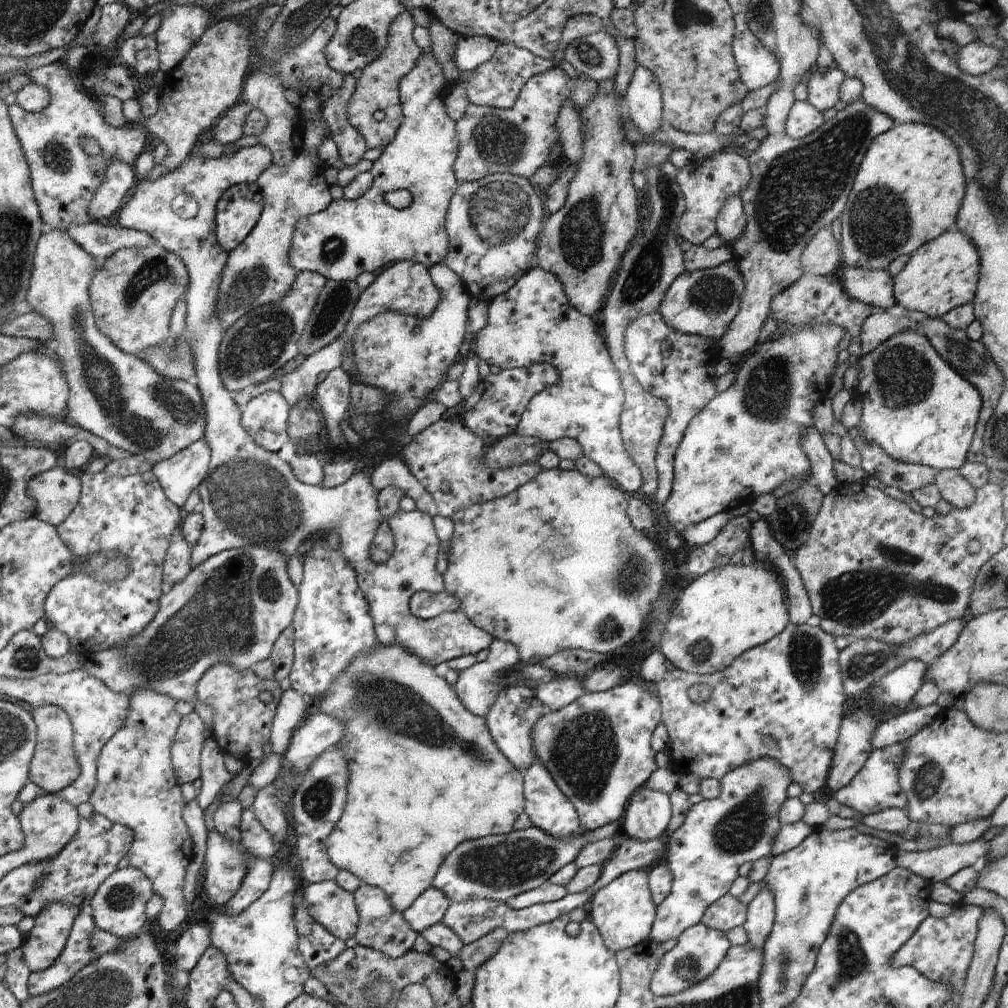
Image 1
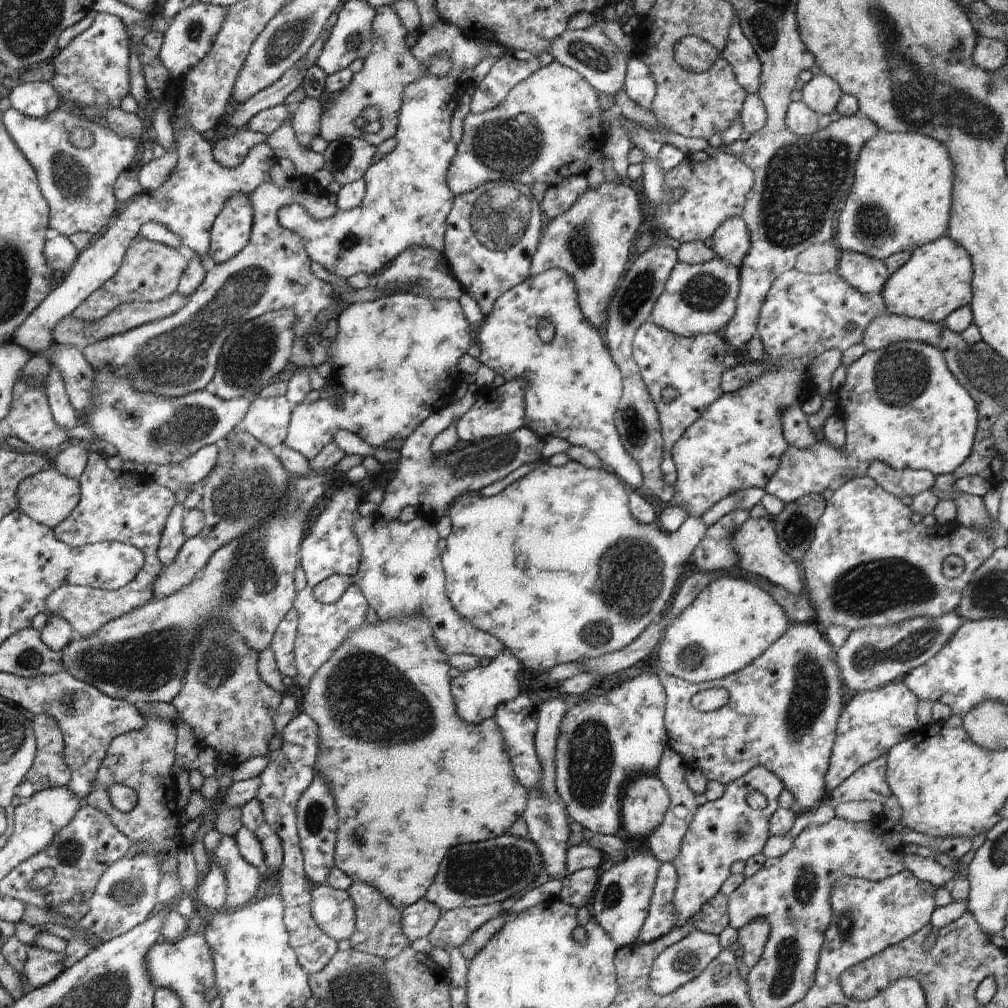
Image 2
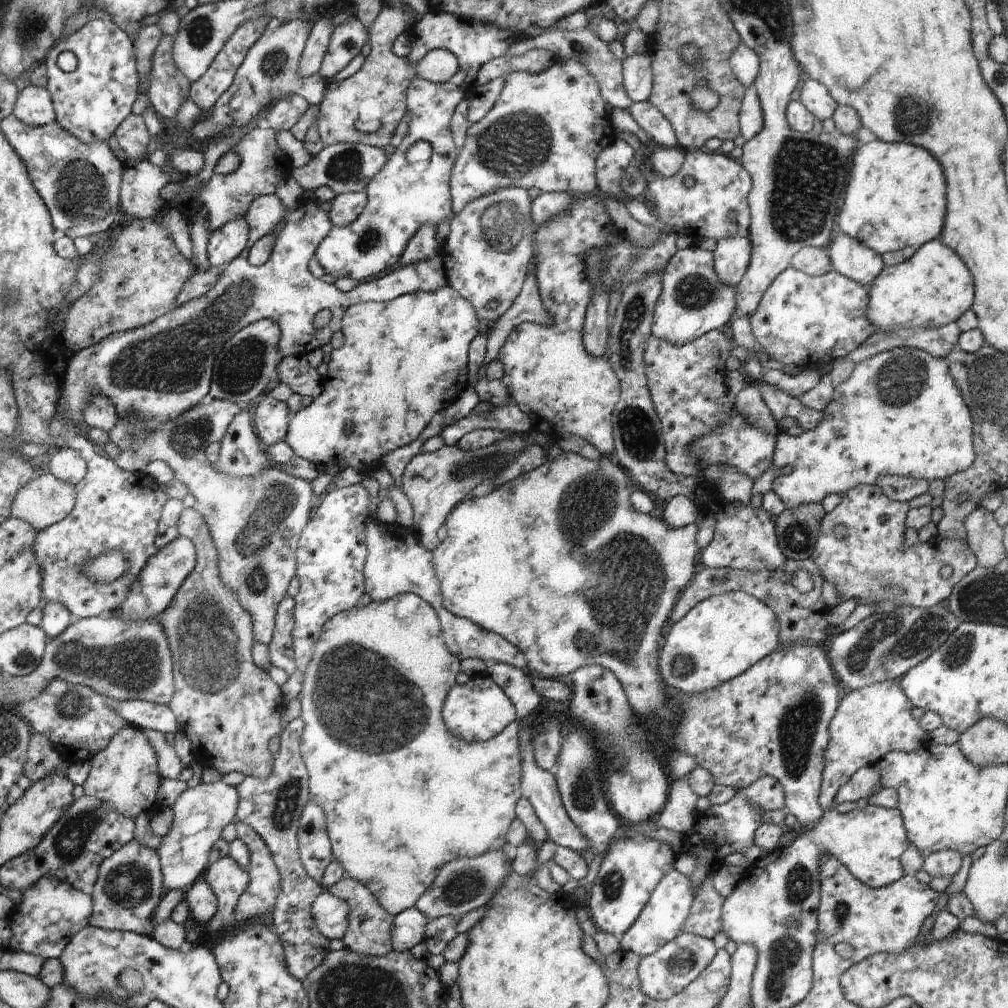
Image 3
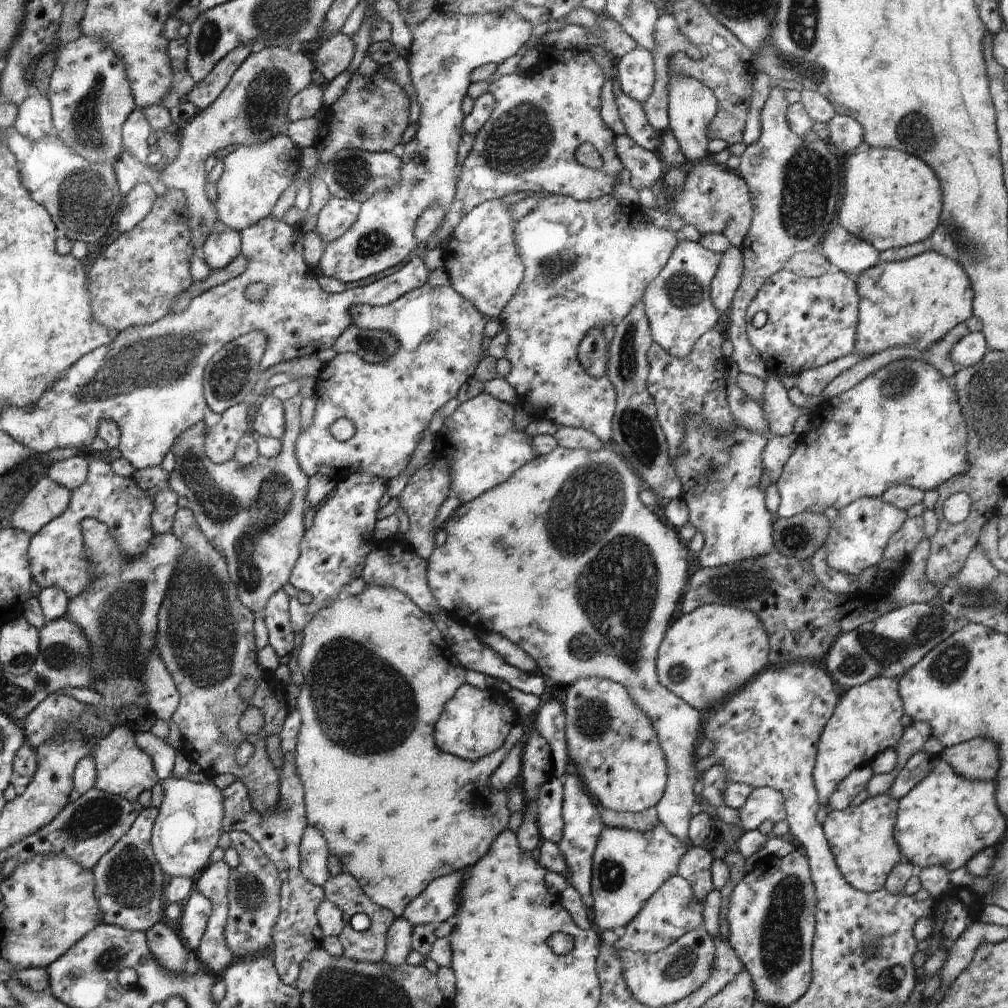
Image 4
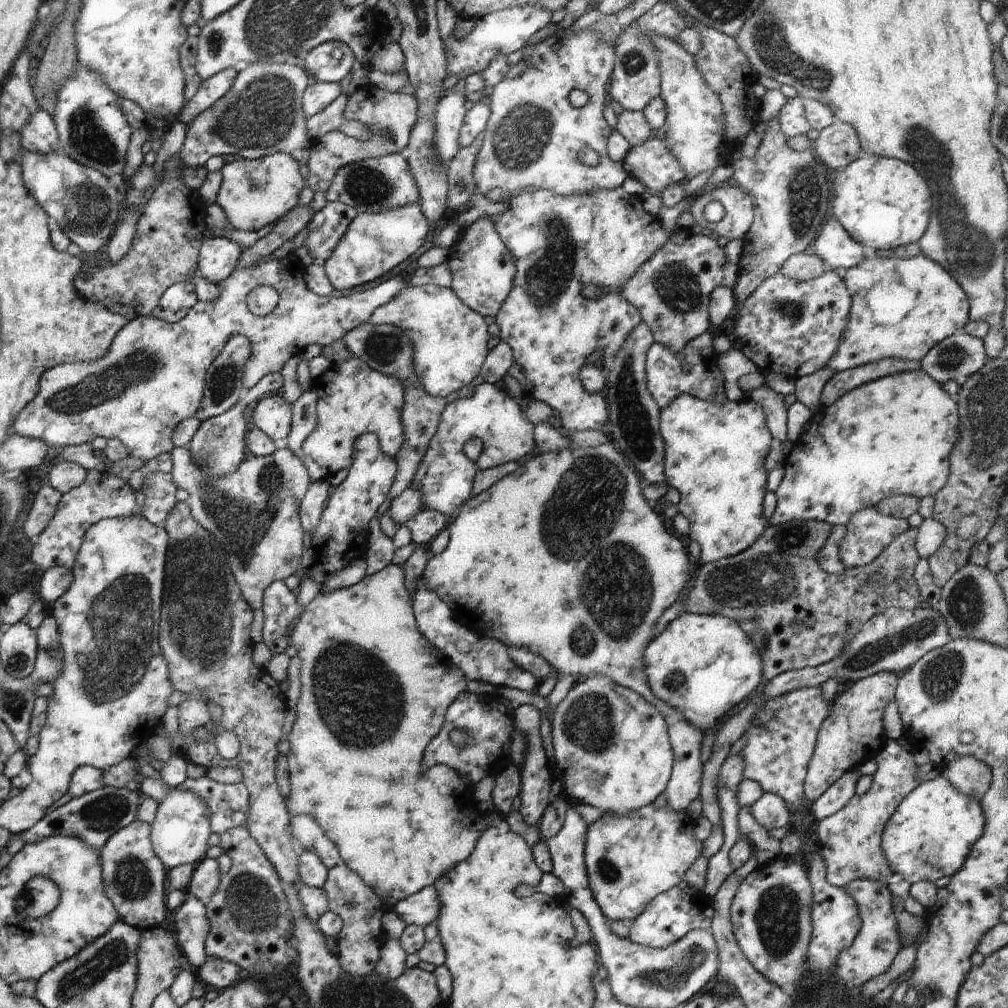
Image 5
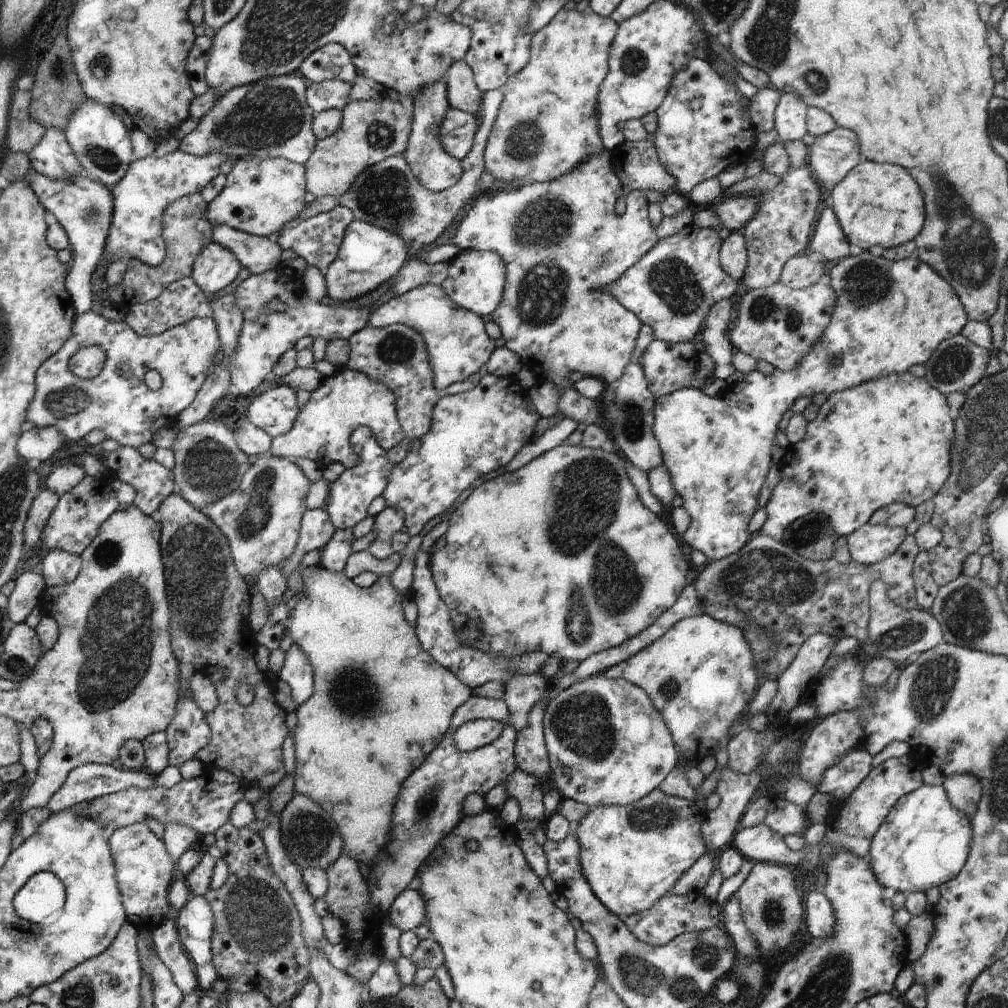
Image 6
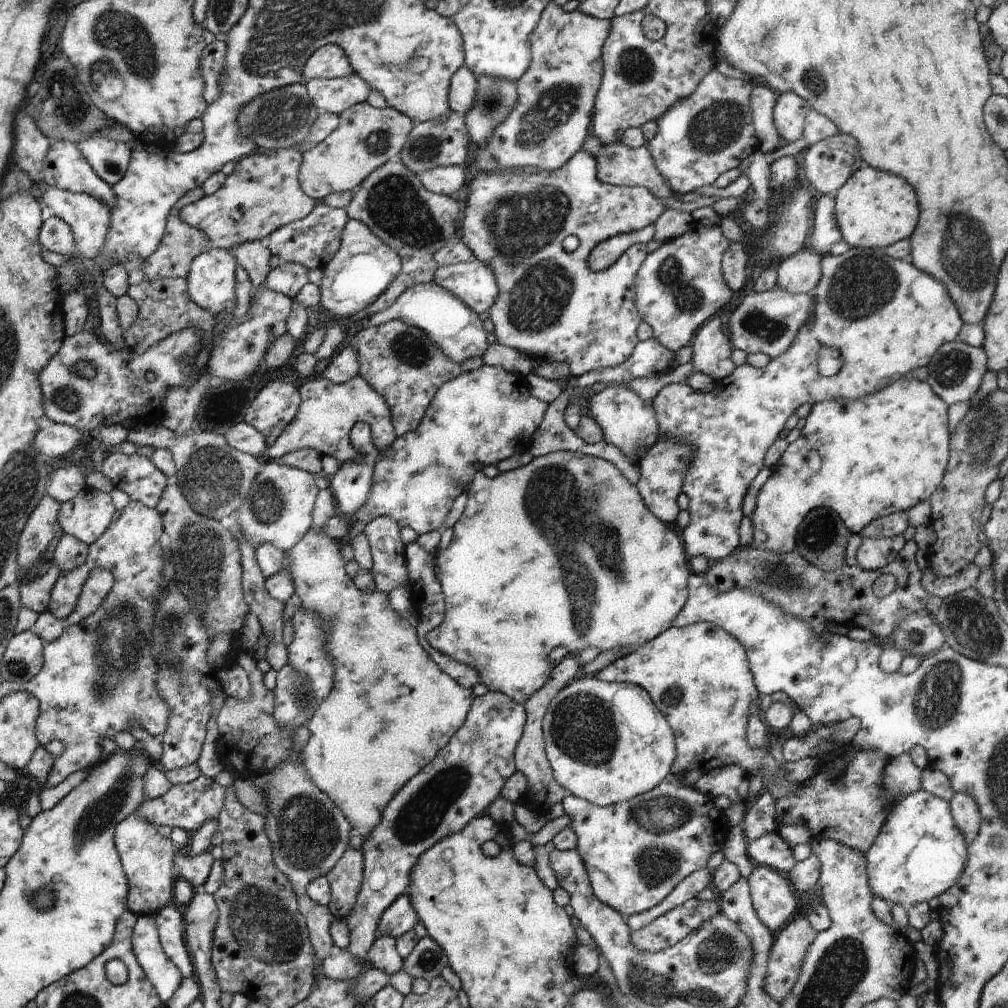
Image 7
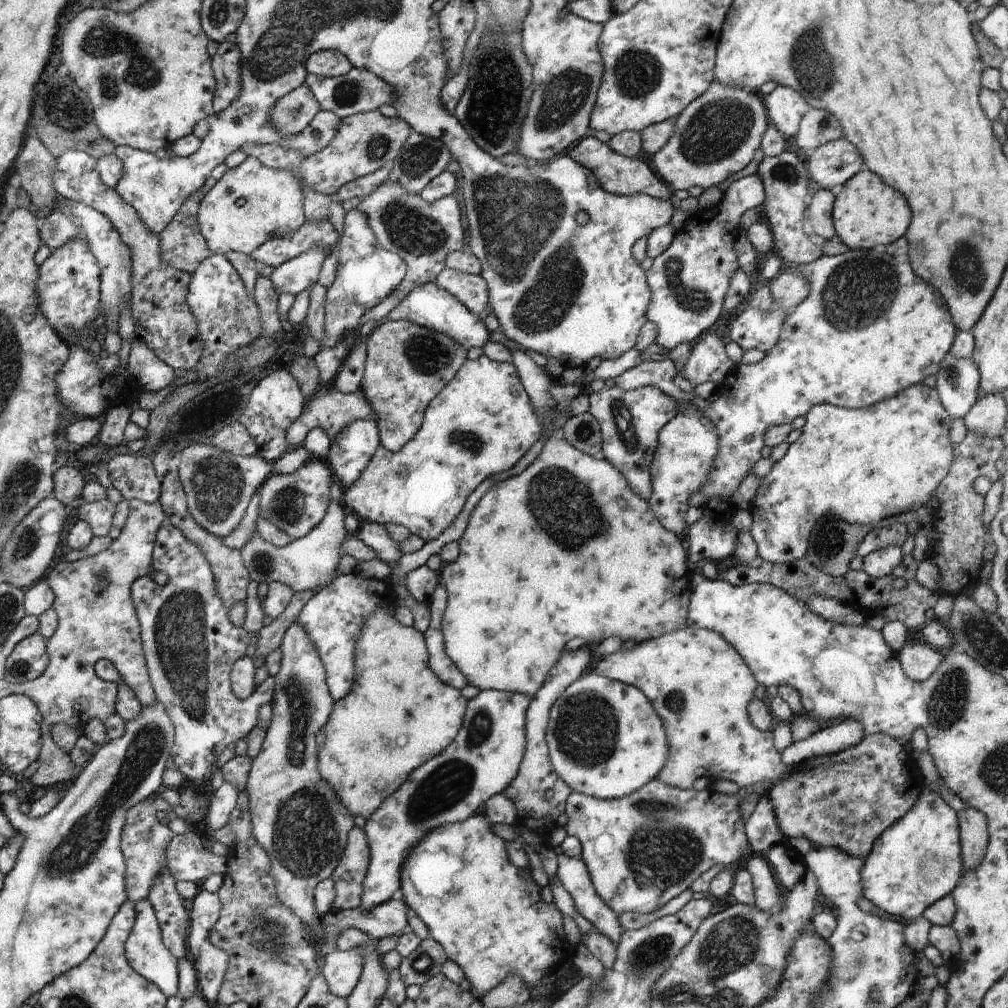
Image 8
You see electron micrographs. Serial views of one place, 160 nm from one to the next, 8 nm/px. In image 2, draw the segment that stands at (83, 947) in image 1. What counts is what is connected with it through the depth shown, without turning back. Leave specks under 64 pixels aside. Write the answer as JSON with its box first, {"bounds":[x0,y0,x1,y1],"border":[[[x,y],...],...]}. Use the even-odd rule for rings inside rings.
{"bounds":[23,946,64,989],"border":[[[30,946],[23,966],[29,988],[37,989],[52,982],[63,972],[64,953],[53,953],[40,947]]]}

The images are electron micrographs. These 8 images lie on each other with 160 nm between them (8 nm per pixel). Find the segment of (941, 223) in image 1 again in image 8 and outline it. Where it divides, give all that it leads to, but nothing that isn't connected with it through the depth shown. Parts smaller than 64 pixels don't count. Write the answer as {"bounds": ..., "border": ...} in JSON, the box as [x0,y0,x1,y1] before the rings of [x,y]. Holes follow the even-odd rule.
{"bounds":[832,170,910,250],"border":[[[866,170],[856,173],[835,191],[832,218],[837,240],[852,249],[872,250],[875,246],[889,245],[905,236],[910,224],[910,208],[903,194],[888,186],[876,173]]]}

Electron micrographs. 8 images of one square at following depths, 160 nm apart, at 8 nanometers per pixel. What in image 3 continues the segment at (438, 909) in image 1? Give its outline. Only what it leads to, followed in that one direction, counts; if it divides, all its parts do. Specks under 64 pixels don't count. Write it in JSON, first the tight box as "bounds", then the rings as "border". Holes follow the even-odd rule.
{"bounds":[391,907,430,953],"border":[[[414,907],[397,914],[391,930],[393,950],[405,953],[419,942],[423,942],[425,926],[428,922],[430,919]]]}

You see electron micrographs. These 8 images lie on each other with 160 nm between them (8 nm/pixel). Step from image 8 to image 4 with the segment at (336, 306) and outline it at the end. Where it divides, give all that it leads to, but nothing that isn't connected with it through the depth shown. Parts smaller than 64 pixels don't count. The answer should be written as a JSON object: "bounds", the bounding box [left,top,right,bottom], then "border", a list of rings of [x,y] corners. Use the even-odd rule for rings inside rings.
{"bounds":[317,11,533,284],"border":[[[432,11],[428,18],[421,23],[409,27],[413,34],[411,42],[412,50],[405,58],[409,64],[411,83],[421,106],[419,115],[419,128],[416,135],[402,148],[398,148],[403,160],[402,180],[393,188],[384,192],[373,194],[361,204],[356,222],[340,238],[329,243],[324,243],[322,258],[317,270],[322,275],[338,279],[348,284],[356,280],[364,280],[370,276],[376,276],[396,264],[400,264],[414,248],[417,247],[415,236],[415,222],[418,217],[432,203],[439,204],[448,210],[455,199],[458,178],[454,173],[456,158],[458,158],[459,144],[463,135],[464,112],[462,100],[467,95],[471,82],[470,73],[474,68],[482,64],[496,62],[500,64],[506,58],[514,56],[532,34],[533,26],[516,11],[504,11],[503,13],[486,13],[483,15],[461,15]]]}

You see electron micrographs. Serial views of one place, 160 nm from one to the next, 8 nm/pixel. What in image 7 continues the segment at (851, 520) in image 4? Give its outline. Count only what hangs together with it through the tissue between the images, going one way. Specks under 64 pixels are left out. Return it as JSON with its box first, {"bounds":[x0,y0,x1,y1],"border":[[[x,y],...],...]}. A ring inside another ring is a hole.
{"bounds":[857,534,905,571],"border":[[[862,534],[859,535],[863,540],[857,552],[857,565],[865,571],[880,570],[888,566],[896,560],[898,553],[905,545],[902,535],[881,539],[869,539]]]}

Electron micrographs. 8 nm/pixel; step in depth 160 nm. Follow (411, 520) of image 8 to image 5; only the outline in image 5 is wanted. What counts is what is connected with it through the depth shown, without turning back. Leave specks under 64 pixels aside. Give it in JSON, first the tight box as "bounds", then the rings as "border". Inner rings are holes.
{"bounds":[409,383,535,517],"border":[[[492,383],[479,384],[469,397],[457,398],[448,403],[441,412],[436,434],[431,438],[428,450],[410,483],[409,488],[420,494],[421,508],[438,511],[448,517],[456,507],[463,506],[472,498],[476,472],[516,462],[530,454],[535,447],[535,424],[530,422],[531,415],[519,400],[508,395],[506,389]],[[471,438],[478,438],[483,444],[482,453],[476,462],[468,459],[462,449]]]}

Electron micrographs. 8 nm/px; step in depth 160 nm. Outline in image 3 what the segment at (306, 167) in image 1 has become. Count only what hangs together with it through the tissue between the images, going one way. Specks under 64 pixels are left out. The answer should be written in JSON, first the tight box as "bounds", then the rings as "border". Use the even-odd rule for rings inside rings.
{"bounds":[47,194,447,454],"border":[[[275,194],[256,198],[244,216],[249,226],[247,245],[232,262],[228,263],[219,281],[204,296],[173,308],[143,327],[111,334],[91,347],[72,353],[62,382],[61,398],[47,426],[47,434],[54,446],[66,447],[65,440],[71,437],[71,432],[76,434],[81,431],[84,426],[84,409],[91,404],[92,397],[99,395],[112,402],[117,414],[116,426],[108,432],[108,440],[117,445],[121,452],[136,454],[142,450],[143,443],[161,426],[182,417],[191,408],[208,399],[214,361],[220,354],[220,350],[234,334],[260,319],[270,319],[280,327],[279,355],[282,358],[306,356],[308,352],[316,348],[328,350],[332,335],[341,330],[341,320],[345,310],[352,305],[368,301],[390,302],[403,294],[438,290],[447,284],[447,276],[440,254],[402,265],[402,268],[396,268],[377,280],[358,283],[348,292],[342,292],[334,285],[325,283],[314,276],[309,269],[310,257],[315,254],[320,242],[332,230],[328,213],[321,210],[319,205],[317,200],[308,201],[301,198],[296,210],[288,211]],[[264,236],[274,237],[272,254],[264,264],[252,266],[248,262],[249,250]],[[320,310],[330,310],[332,317],[325,327],[318,329],[314,326],[314,316]]]}

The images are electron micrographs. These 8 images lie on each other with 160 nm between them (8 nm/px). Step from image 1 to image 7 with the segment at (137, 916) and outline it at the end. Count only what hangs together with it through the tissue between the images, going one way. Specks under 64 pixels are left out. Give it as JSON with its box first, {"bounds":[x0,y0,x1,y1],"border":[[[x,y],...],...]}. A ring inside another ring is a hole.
{"bounds":[114,813,196,916],"border":[[[132,813],[119,822],[115,828],[114,842],[129,886],[127,908],[137,916],[155,914],[160,907],[166,906],[172,900],[178,906],[186,906],[192,900],[196,893],[194,887],[187,880],[176,880],[175,845],[170,837],[160,835],[158,827],[144,818],[144,815]]]}

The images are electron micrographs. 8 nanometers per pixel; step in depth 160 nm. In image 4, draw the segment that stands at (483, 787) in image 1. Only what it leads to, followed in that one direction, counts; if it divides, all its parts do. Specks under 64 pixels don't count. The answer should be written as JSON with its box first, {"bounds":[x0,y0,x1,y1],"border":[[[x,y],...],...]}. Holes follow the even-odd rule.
{"bounds":[295,583,526,918],"border":[[[368,583],[364,590],[360,591],[360,594],[345,597],[345,599],[336,599],[331,602],[331,605],[321,608],[303,628],[302,645],[297,661],[304,675],[304,683],[301,684],[300,693],[296,698],[295,709],[299,712],[301,723],[295,746],[295,771],[303,788],[307,824],[322,833],[327,842],[329,854],[340,859],[343,871],[350,873],[360,883],[364,894],[371,898],[372,902],[390,910],[396,918],[400,917],[408,903],[412,902],[412,899],[416,898],[433,880],[475,865],[488,852],[497,834],[509,828],[511,812],[508,810],[507,792],[521,783],[518,778],[505,790],[496,792],[491,789],[489,776],[505,761],[514,745],[526,737],[522,723],[516,724],[510,730],[504,744],[496,752],[477,761],[465,761],[457,756],[440,752],[436,748],[433,735],[435,724],[442,714],[444,705],[454,696],[460,686],[466,684],[467,670],[454,656],[449,644],[442,640],[441,632],[432,618],[420,610],[420,607],[414,604],[407,594],[386,585]],[[408,696],[410,696],[410,734],[408,734]],[[392,746],[396,748],[394,750],[396,752],[394,754],[396,756],[394,758],[394,774],[400,774],[400,776],[392,776],[392,772],[390,772]]]}

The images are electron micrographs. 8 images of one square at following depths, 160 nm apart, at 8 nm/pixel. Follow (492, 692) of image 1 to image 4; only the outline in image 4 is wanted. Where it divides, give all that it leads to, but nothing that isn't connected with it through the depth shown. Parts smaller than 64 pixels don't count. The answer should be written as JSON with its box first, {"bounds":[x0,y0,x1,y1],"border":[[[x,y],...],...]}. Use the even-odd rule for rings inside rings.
{"bounds":[434,684,520,761],"border":[[[463,684],[444,705],[442,714],[435,724],[434,738],[442,752],[457,756],[465,761],[477,761],[496,752],[506,740],[508,733],[520,723],[515,710],[506,706],[504,694],[498,688],[478,689]]]}

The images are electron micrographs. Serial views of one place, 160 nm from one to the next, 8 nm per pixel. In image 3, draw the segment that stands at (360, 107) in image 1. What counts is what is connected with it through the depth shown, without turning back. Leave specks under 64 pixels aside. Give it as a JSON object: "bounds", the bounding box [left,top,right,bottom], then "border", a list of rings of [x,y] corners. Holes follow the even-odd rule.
{"bounds":[318,5,459,149],"border":[[[410,5],[394,6],[390,9],[382,9],[379,17],[373,22],[369,30],[370,44],[372,46],[370,54],[365,58],[362,68],[356,74],[347,79],[332,82],[328,86],[328,91],[324,94],[322,102],[319,104],[318,126],[321,140],[324,147],[338,143],[364,143],[371,147],[384,149],[390,144],[393,136],[392,128],[394,122],[407,113],[406,91],[410,81],[414,77],[425,78],[433,83],[443,83],[451,79],[459,69],[459,56],[453,55],[448,49],[437,48],[430,51],[425,56],[404,58],[392,53],[392,44],[399,34],[408,28],[409,17],[420,18],[419,14],[413,11]],[[369,96],[376,96],[376,100],[383,104],[386,110],[384,124],[378,132],[364,134],[358,131],[354,124],[361,118],[358,114],[356,104],[360,104],[362,99]],[[386,121],[390,121],[390,128],[386,128]]]}

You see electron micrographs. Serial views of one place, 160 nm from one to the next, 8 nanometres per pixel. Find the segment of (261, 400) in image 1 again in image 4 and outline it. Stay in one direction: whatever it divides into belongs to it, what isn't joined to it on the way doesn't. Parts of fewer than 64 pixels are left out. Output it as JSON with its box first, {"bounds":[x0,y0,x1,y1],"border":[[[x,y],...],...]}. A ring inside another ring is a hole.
{"bounds":[252,395,285,440],"border":[[[269,395],[262,403],[258,404],[256,417],[252,421],[253,430],[260,436],[272,437],[281,440],[285,433],[285,410],[283,402]]]}

